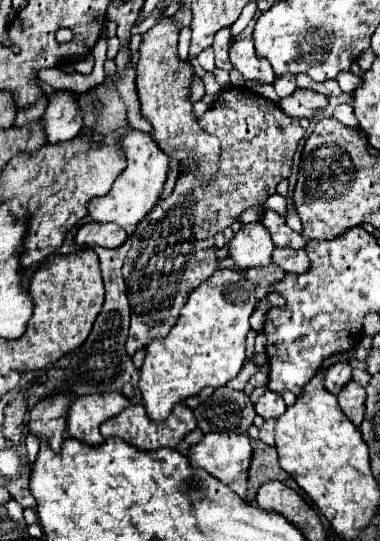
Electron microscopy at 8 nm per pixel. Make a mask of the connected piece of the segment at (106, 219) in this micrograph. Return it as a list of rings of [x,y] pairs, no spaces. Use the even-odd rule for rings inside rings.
[[[119,130],[119,134],[109,132],[99,140],[101,146],[119,148],[127,160],[127,168],[115,178],[113,188],[105,196],[95,196],[87,202],[87,212],[93,222],[117,224],[121,228],[135,228],[145,214],[155,206],[155,200],[163,192],[163,184],[169,170],[169,158],[157,148],[153,138],[139,130]]]

